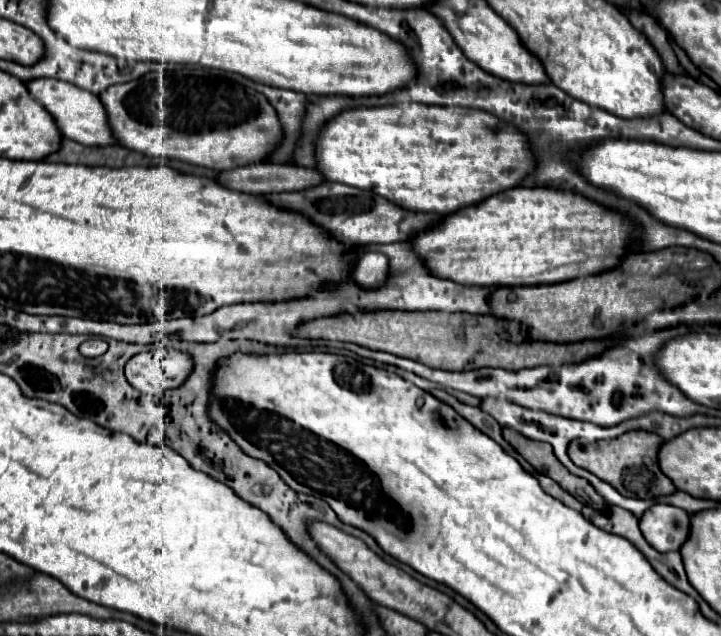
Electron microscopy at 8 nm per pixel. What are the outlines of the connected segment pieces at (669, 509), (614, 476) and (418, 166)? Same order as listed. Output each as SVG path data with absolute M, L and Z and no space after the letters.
M655 504L639 520L645 540L657 552L677 552L691 534L691 516L669 504Z
M635 430L635 432L627 432L613 440L599 440L599 442L587 442L587 444L585 444L585 440L573 440L569 444L569 456L579 468L593 472L601 480L605 480L613 488L617 488L619 494L631 496L631 488L633 488L635 498L651 500L651 498L669 496L675 492L673 482L659 468L657 454L659 454L659 448L663 446L663 442L665 440L657 434Z
M389 104L375 108L351 108L329 118L317 134L315 170L327 182L369 190L405 210L443 214L517 186L519 180L533 170L533 158L527 150L525 136L519 130L483 110L427 104Z

